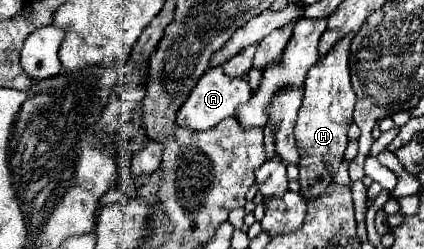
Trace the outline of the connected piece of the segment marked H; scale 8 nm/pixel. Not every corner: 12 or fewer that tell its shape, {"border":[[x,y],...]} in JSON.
{"border":[[349,38],[309,70],[295,138],[305,200],[347,146],[355,92]]}

